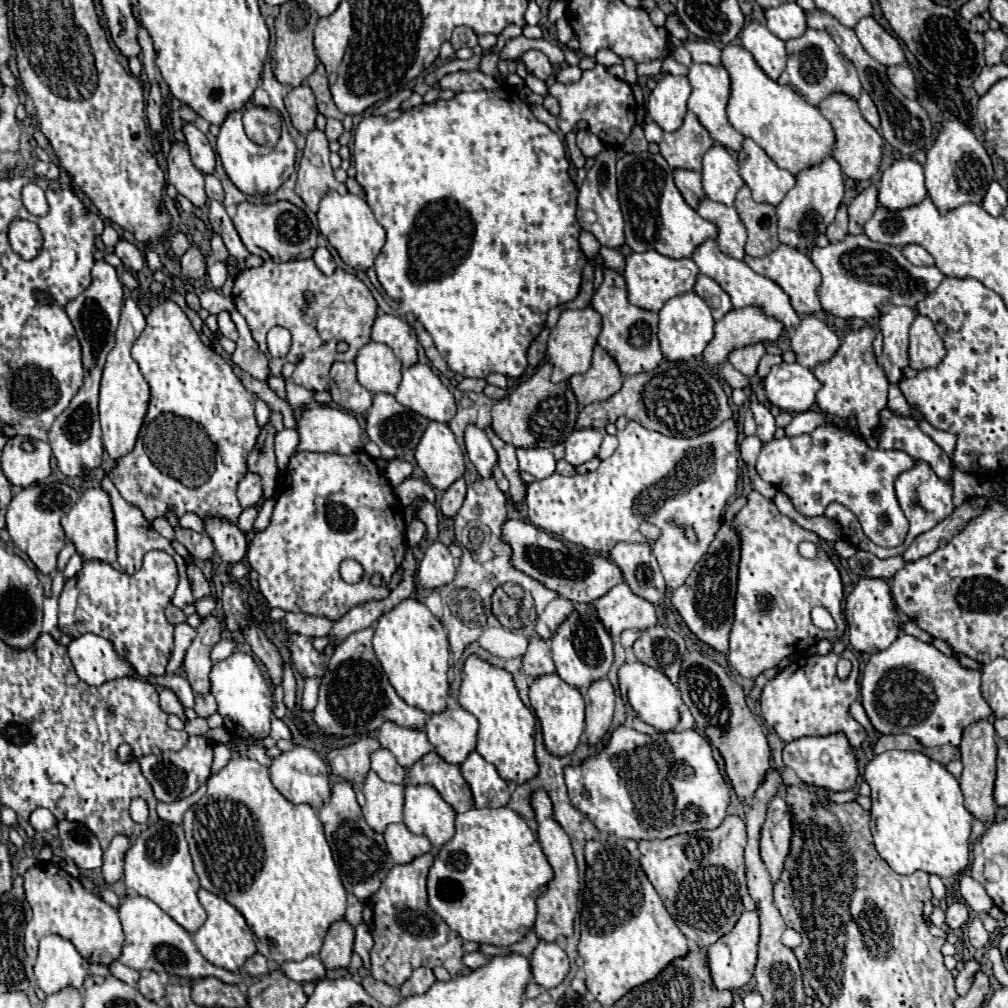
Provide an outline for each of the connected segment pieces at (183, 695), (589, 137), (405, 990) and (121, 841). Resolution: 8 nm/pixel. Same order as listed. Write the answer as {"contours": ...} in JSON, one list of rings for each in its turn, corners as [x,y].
{"contours":[[[[162,675],[162,677],[152,679],[152,683],[160,683],[160,685],[172,689],[186,709],[194,707],[194,693],[192,693],[190,683],[186,681],[186,677],[180,677],[180,675]]],[[[578,131],[576,143],[578,143],[580,151],[584,153],[584,157],[596,157],[598,153],[604,151],[602,141],[594,133],[590,133],[590,131]]],[[[418,967],[418,969],[414,969],[412,977],[400,987],[400,995],[402,995],[402,997],[422,995],[422,993],[426,993],[434,983],[436,983],[436,977],[434,977],[432,969]]],[[[116,835],[110,843],[110,847],[104,853],[104,865],[102,865],[102,885],[114,885],[122,877],[122,865],[124,855],[130,847],[128,837]]]]}

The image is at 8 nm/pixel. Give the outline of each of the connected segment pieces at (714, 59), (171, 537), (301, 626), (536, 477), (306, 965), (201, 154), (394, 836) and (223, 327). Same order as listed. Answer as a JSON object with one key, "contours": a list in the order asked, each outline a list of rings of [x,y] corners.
{"contours":[[[[692,41],[692,43],[686,43],[688,51],[692,53],[692,61],[694,63],[710,63],[710,65],[722,65],[722,51],[712,45],[712,43],[706,43],[706,41]]],[[[156,519],[156,521],[154,521],[154,529],[156,529],[162,537],[166,537],[168,541],[176,541],[176,533],[174,533],[174,529],[170,527],[170,523],[168,523],[166,519]]],[[[288,613],[286,615],[286,629],[292,633],[308,635],[308,637],[324,637],[330,633],[334,621],[324,615],[308,615],[308,613]]],[[[516,449],[520,477],[526,485],[548,479],[556,471],[556,459],[548,449]]],[[[306,957],[302,961],[292,961],[292,963],[282,963],[280,971],[296,981],[296,983],[306,983],[306,981],[318,981],[326,975],[326,969],[318,961],[318,957]]],[[[186,123],[182,127],[182,133],[186,137],[186,145],[190,149],[192,163],[202,173],[212,173],[214,171],[214,165],[216,165],[216,157],[214,157],[214,151],[212,151],[206,135],[202,131],[198,131],[198,127],[192,125],[192,123]]],[[[404,823],[388,825],[384,831],[384,839],[388,845],[388,853],[392,855],[394,863],[398,865],[406,865],[408,861],[414,861],[416,857],[432,849],[430,841],[424,835],[410,833]]],[[[222,311],[218,315],[218,329],[220,329],[220,335],[224,335],[224,337],[228,337],[232,341],[238,341],[238,331],[236,331],[236,327],[234,327],[228,311]]]]}

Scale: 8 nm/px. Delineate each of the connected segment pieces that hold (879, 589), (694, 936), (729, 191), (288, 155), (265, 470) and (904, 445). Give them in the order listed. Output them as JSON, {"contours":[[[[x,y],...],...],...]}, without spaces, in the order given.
{"contours":[[[[860,579],[854,591],[846,599],[846,623],[850,633],[850,645],[860,653],[878,653],[892,645],[900,629],[900,617],[890,595],[890,587],[884,579]]],[[[728,815],[722,825],[712,831],[696,831],[638,843],[640,867],[662,897],[678,929],[688,937],[690,943],[698,945],[700,949],[710,947],[722,935],[730,933],[744,913],[744,905],[738,895],[746,881],[744,845],[744,821],[736,815]]],[[[718,143],[704,155],[702,185],[708,199],[724,203],[728,207],[734,205],[734,197],[744,185],[742,177],[738,175],[738,163]]],[[[234,111],[226,117],[224,125],[220,127],[220,135],[216,139],[216,151],[222,159],[222,167],[230,181],[246,195],[268,195],[276,193],[278,187],[290,177],[294,171],[296,161],[296,145],[287,127],[282,125],[282,135],[274,147],[264,147],[248,139],[244,125],[242,125],[242,111]]],[[[272,411],[270,421],[262,427],[256,445],[252,453],[248,455],[248,471],[256,473],[262,479],[262,489],[264,489],[264,499],[270,499],[277,489],[276,477],[278,477],[278,467],[276,467],[276,457],[274,457],[274,435],[282,431],[282,415]]],[[[884,409],[880,413],[884,425],[882,435],[878,437],[880,449],[900,449],[912,459],[926,461],[942,481],[952,481],[952,461],[926,433],[920,431],[914,419],[900,417]]]]}

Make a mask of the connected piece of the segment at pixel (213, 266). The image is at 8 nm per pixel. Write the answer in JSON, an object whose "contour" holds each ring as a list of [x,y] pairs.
{"contour":[[[220,261],[210,263],[210,267],[208,267],[208,277],[210,277],[214,289],[220,289],[220,287],[224,285],[226,275],[228,275],[228,271],[226,271],[226,265],[224,265],[224,263],[220,263]]]}

